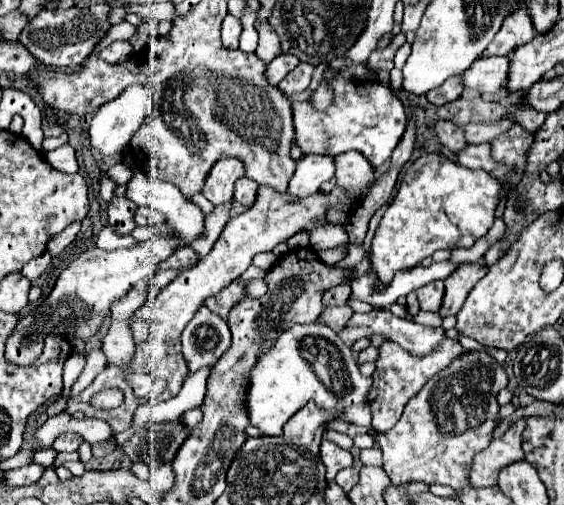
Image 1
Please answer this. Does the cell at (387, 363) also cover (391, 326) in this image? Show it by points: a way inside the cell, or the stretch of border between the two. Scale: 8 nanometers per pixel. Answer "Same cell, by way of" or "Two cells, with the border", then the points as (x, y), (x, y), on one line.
Two cells, with the border (388, 340), (398, 343), (409, 353), (422, 357), (432, 353), (439, 346), (439, 343), (446, 338)

